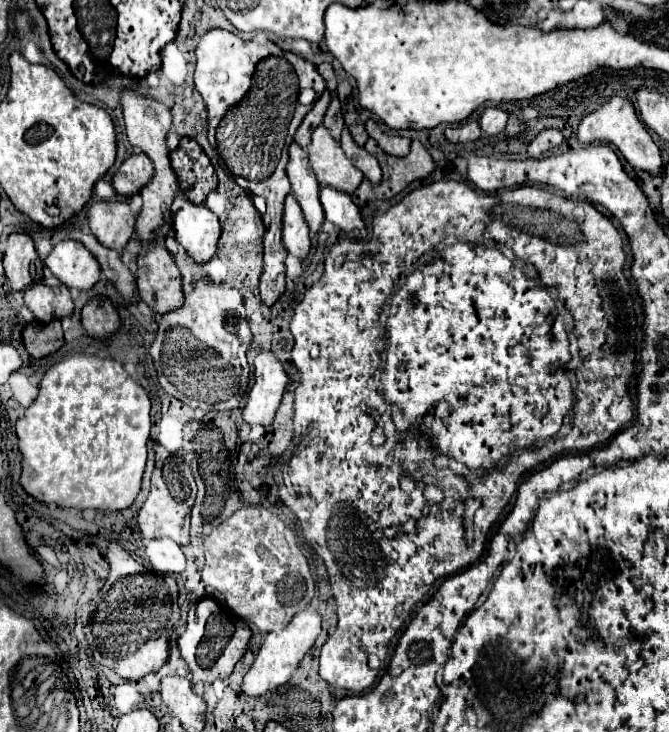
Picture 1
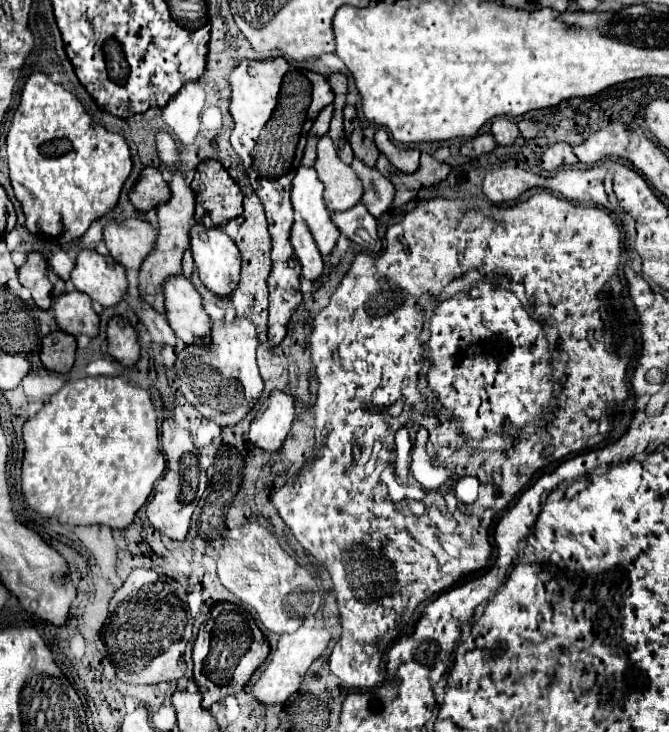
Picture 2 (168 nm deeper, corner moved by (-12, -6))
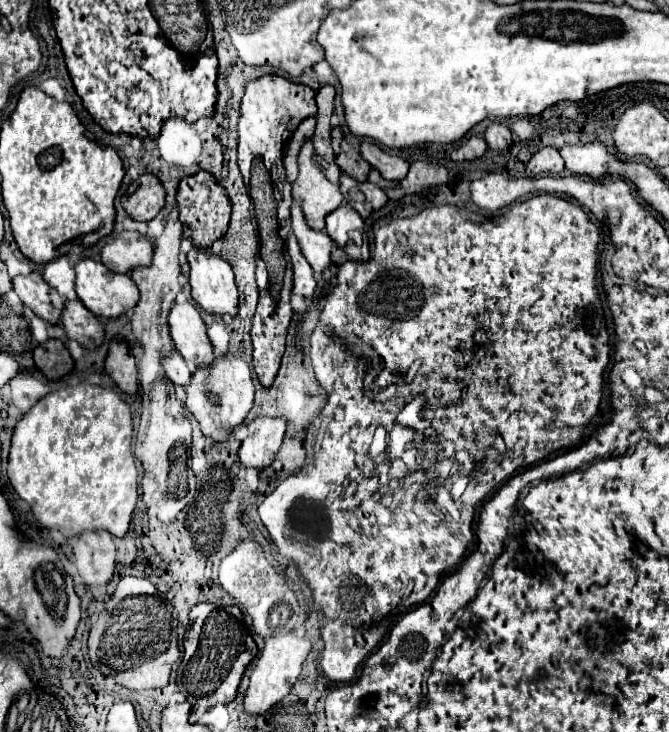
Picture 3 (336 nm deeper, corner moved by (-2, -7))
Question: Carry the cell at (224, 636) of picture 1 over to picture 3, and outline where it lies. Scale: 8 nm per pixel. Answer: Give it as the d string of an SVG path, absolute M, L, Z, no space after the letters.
M196 604L190 610L190 626L184 636L184 656L180 664L180 686L188 696L186 702L190 702L192 712L204 714L216 704L232 702L240 678L256 654L256 642L252 640L240 608Z

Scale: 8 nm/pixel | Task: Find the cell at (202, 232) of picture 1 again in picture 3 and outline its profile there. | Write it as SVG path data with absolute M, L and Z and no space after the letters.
M198 248L188 252L188 264L194 302L214 316L238 316L238 290L230 264Z

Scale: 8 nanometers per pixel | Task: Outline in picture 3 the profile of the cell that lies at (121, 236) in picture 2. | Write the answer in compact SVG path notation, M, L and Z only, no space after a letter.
M122 232L102 248L100 258L112 272L130 274L134 268L152 264L152 242L140 232Z

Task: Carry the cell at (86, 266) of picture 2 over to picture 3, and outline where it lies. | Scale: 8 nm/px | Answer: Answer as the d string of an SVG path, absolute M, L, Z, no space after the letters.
M82 260L76 264L76 292L88 310L92 310L96 316L104 316L112 320L132 310L140 298L138 288L128 274L110 272L102 262L94 262L94 260Z

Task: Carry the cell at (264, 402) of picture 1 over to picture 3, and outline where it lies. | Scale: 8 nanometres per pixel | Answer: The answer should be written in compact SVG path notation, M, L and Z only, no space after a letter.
M268 416L256 418L248 426L248 436L244 438L238 450L240 464L256 470L264 470L266 466L270 466L282 444L284 432L286 432L286 420Z

